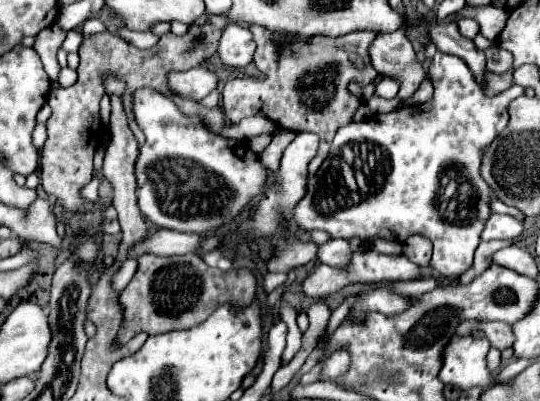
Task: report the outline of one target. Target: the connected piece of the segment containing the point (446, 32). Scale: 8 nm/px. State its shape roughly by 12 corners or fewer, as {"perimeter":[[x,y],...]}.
{"perimeter":[[425,21],[439,51],[461,57],[483,83],[485,53],[455,23]]}

